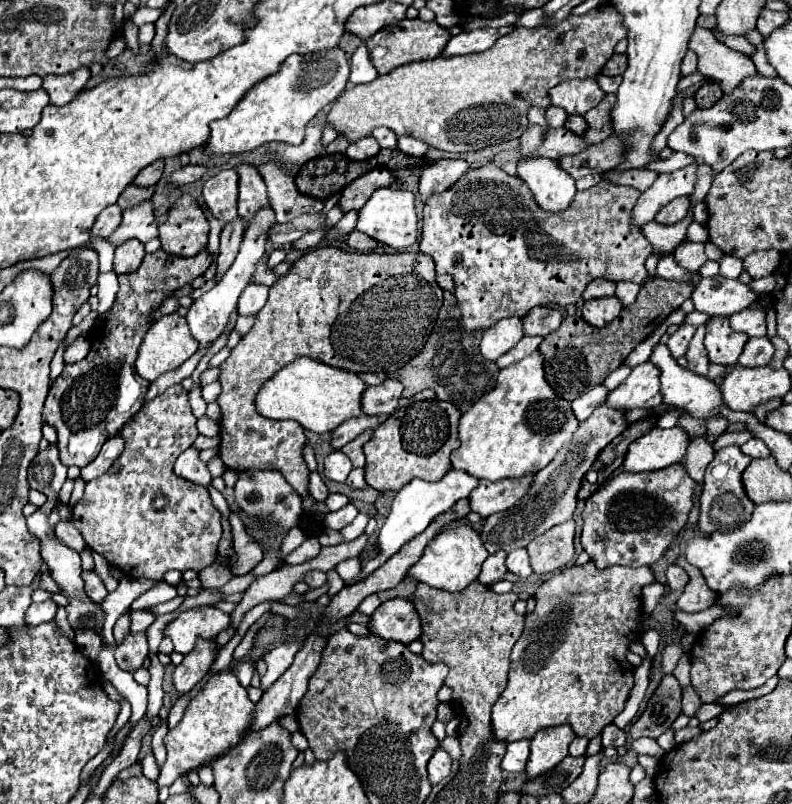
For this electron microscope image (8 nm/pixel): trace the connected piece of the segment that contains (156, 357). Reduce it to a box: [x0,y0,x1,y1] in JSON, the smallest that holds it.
[136,313,198,381]

